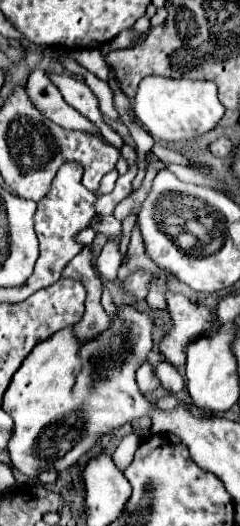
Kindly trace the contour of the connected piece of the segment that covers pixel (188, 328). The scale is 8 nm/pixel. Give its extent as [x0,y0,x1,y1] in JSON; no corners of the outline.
[159,290,213,368]

